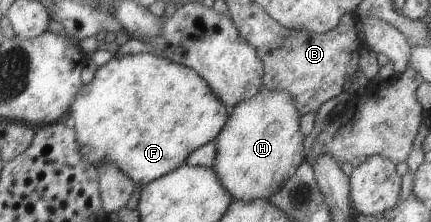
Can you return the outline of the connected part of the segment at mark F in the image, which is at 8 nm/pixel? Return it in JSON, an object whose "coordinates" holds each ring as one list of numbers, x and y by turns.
{"coordinates":[[158,53,124,54,99,67,92,81,80,87,69,109,82,157,96,167,114,163,138,187,176,171,192,151,214,141,228,121,230,110,214,95,208,83,189,67]]}

